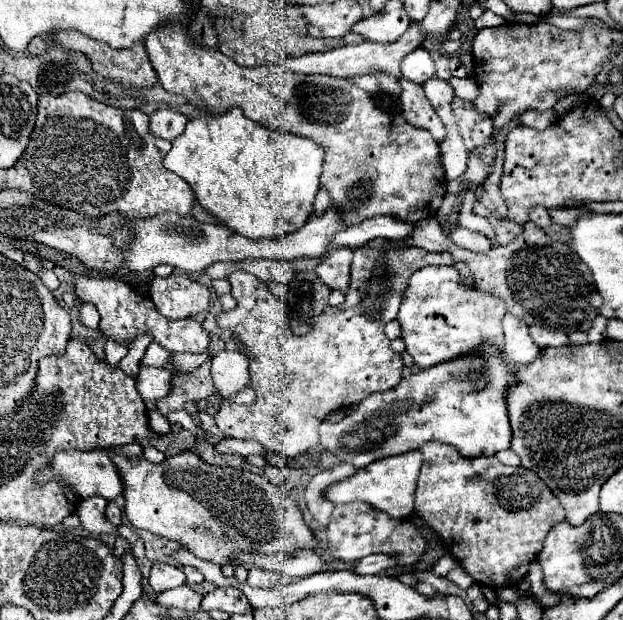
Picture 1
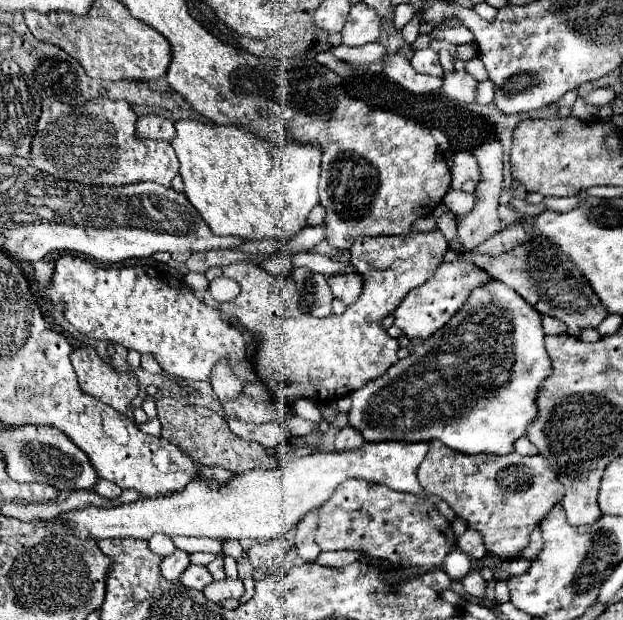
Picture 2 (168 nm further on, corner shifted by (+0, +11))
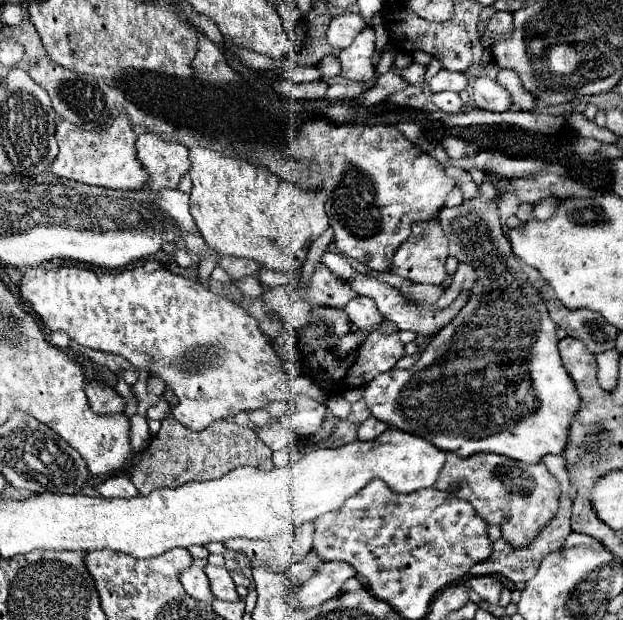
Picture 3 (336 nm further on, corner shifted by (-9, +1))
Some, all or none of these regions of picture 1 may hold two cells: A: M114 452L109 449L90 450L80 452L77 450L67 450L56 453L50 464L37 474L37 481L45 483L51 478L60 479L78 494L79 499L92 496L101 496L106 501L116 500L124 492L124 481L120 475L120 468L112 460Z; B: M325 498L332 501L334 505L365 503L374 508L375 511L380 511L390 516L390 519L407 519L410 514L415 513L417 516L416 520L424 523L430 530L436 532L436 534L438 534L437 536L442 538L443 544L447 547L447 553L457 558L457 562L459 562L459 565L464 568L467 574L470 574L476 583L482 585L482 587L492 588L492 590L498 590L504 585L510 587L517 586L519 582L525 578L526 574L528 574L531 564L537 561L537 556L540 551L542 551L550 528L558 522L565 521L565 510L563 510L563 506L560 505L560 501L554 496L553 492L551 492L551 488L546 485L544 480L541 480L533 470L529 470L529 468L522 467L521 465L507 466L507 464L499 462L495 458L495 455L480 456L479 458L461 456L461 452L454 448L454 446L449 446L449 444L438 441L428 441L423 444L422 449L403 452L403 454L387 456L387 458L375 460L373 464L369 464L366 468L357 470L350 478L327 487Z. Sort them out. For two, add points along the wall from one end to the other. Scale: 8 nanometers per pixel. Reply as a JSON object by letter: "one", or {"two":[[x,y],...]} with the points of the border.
{"A":"one","B":{"two":[[421,449],[422,463],[416,482],[412,506],[413,512]]}}

